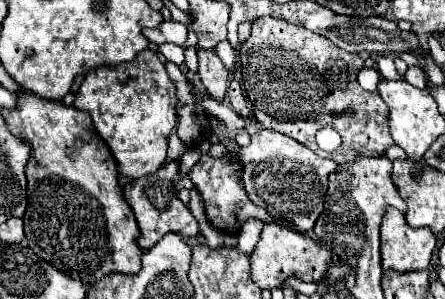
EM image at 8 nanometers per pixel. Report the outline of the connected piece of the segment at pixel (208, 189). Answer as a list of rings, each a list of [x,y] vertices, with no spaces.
[[[202,153],[198,165],[194,165],[192,171],[190,171],[190,179],[192,179],[194,187],[200,191],[202,199],[204,199],[208,219],[220,231],[236,233],[242,227],[242,223],[248,221],[250,217],[258,217],[258,219],[262,219],[266,223],[272,221],[272,217],[262,207],[254,205],[248,199],[248,195],[246,195],[246,191],[244,191],[244,187],[240,183],[240,175],[243,175],[243,170],[244,164],[236,153],[227,153],[223,157],[216,159],[210,157],[208,153]]]

